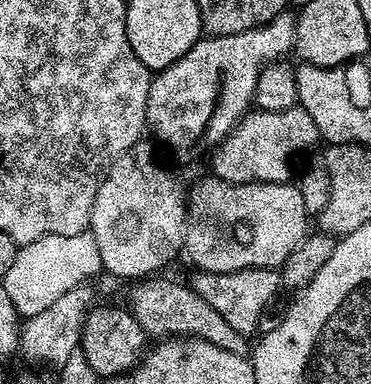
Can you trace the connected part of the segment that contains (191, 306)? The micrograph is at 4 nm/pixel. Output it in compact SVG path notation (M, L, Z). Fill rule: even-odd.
M153 276L135 283L132 295L126 301L127 309L132 311L134 320L144 330L145 335L153 339L165 338L201 338L210 344L218 344L218 348L226 348L226 352L247 355L250 350L250 342L245 335L234 332L230 324L226 324L225 318L219 312L214 312L198 292L194 292L191 285L180 282L171 282L165 276Z

